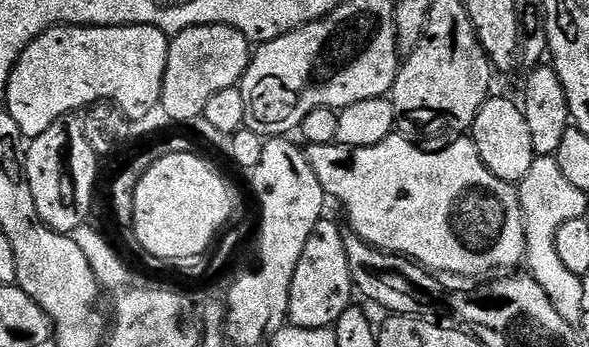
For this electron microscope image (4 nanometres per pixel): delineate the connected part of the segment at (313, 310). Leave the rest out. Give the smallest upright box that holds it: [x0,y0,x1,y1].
[288,218,355,330]

